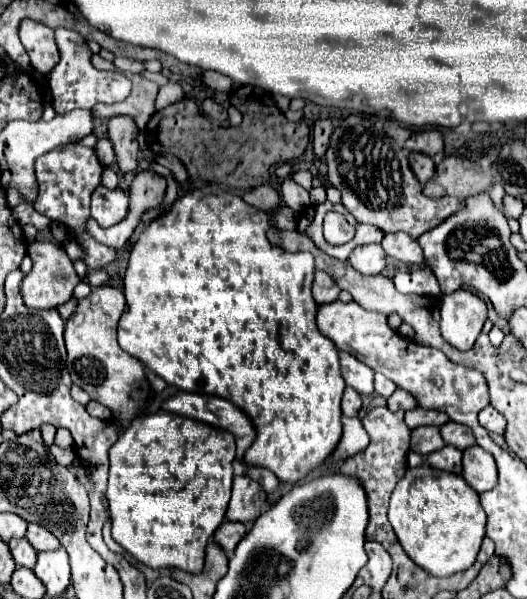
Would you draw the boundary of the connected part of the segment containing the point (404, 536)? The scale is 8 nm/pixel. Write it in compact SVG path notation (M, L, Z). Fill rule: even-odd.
M431 466L407 470L393 490L387 516L407 556L431 576L453 576L467 570L475 562L487 524L479 494L463 476Z

